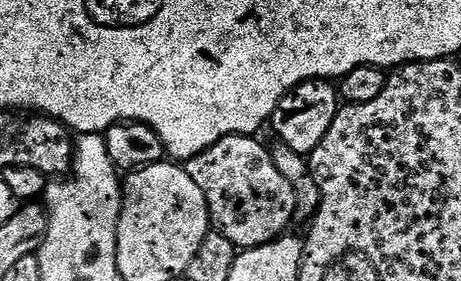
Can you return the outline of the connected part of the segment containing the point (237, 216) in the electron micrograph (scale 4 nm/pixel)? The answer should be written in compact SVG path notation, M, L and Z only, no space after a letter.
M252 135L223 137L186 162L190 179L206 195L211 224L240 251L285 236L284 228L293 224L295 215L295 193L290 183L275 166L269 146L256 140L260 139Z

